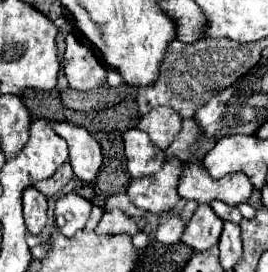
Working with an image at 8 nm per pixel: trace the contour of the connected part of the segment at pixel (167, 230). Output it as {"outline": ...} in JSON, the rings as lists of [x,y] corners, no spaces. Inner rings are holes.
{"outline":[[[169,211],[169,213],[161,213],[159,219],[161,219],[161,225],[159,225],[157,233],[155,233],[155,239],[165,243],[165,245],[179,243],[183,227],[185,227],[181,217],[179,215],[171,215],[171,211]]]}

